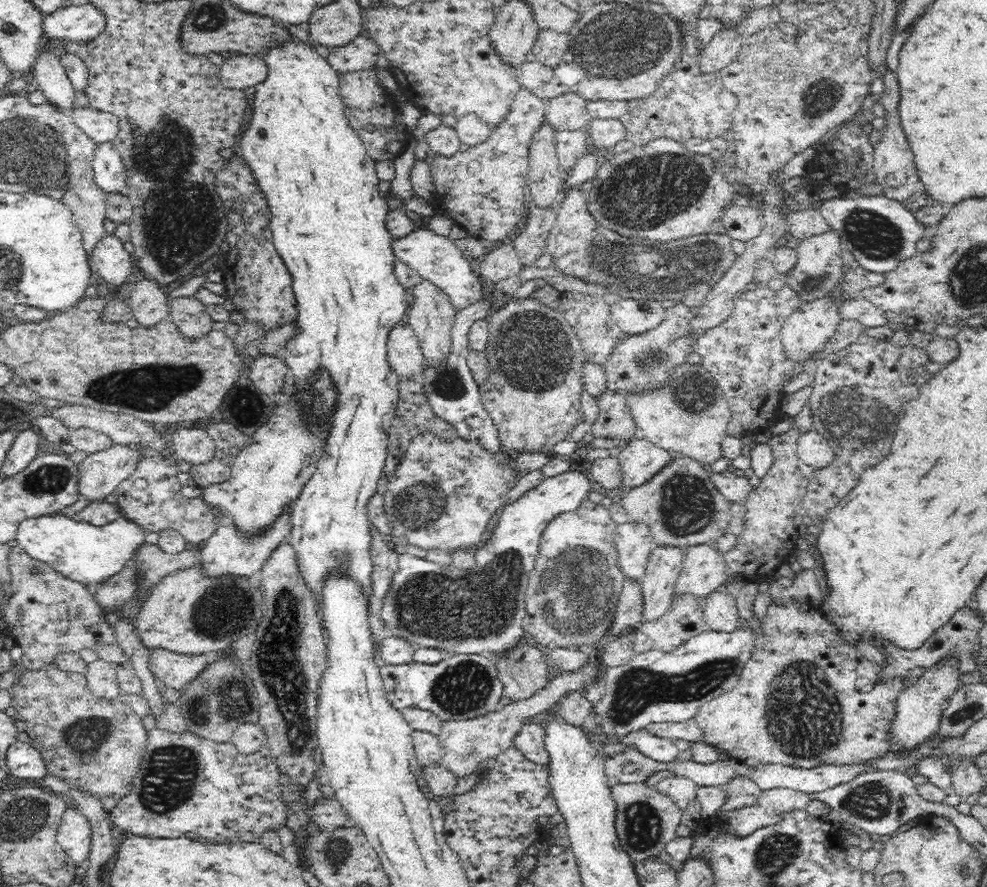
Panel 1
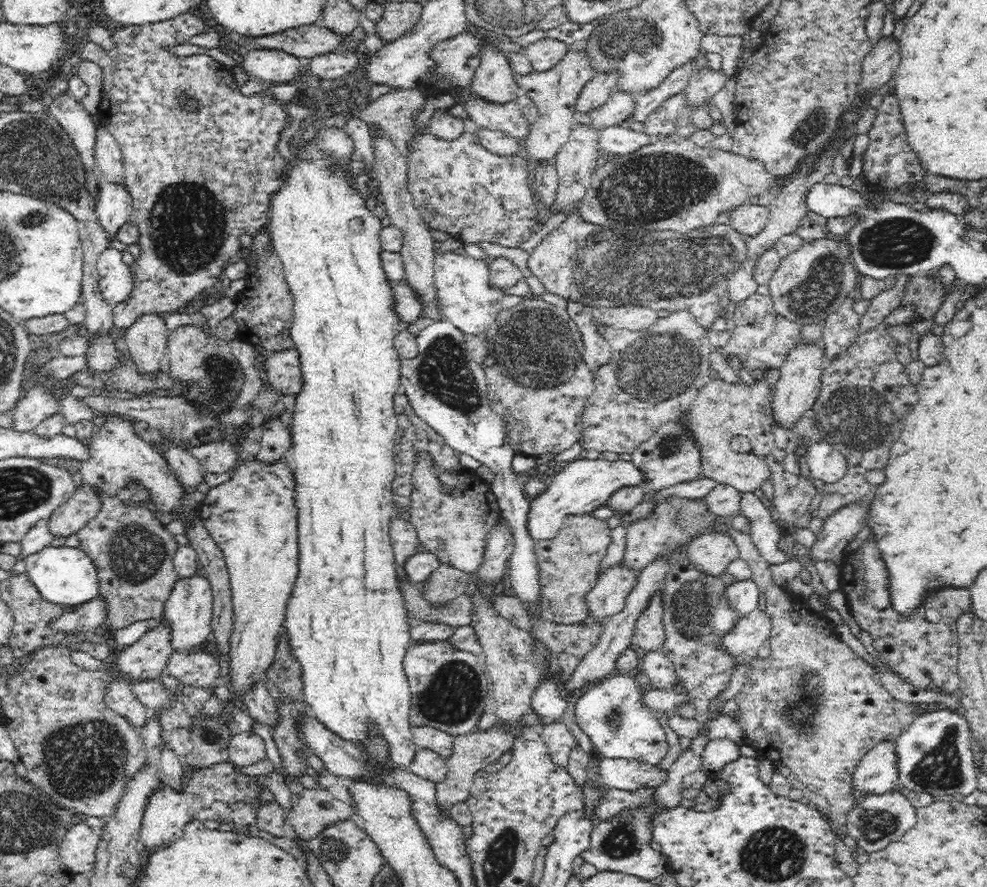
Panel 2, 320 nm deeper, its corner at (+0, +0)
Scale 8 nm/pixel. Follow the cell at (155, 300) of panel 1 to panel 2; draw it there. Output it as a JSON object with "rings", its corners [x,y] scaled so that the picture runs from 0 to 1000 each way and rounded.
{"rings":[[[160,353],[142,354],[133,368],[128,369],[125,389],[133,397],[133,402],[142,419],[156,419],[162,415],[162,406],[169,397],[170,374],[168,362]]]}

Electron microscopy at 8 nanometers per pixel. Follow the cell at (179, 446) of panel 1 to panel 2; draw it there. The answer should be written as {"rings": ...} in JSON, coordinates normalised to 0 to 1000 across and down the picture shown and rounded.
{"rings":[[[217,496],[215,501],[203,501],[191,505],[207,533],[232,532],[239,524],[237,502],[229,496]]]}

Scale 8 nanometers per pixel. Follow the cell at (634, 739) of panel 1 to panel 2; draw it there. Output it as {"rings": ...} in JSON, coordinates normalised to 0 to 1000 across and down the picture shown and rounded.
{"rings":[[[625,761],[600,773],[583,793],[584,813],[610,855],[645,855],[667,861],[677,843],[672,818],[663,802],[652,797],[648,776],[640,764]]]}

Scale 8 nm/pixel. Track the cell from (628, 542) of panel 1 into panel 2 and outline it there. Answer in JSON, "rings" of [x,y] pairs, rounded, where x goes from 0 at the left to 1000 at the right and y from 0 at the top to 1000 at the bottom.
{"rings":[[[628,631],[611,641],[601,665],[596,669],[597,690],[603,698],[620,694],[633,684],[634,673],[647,655],[649,641]]]}

